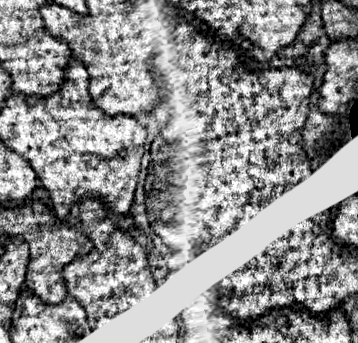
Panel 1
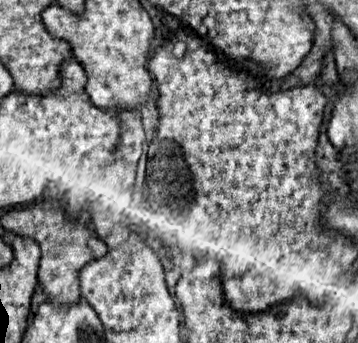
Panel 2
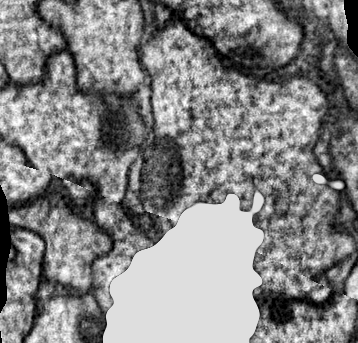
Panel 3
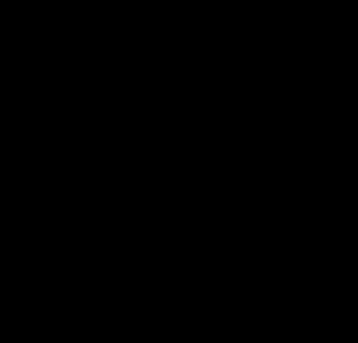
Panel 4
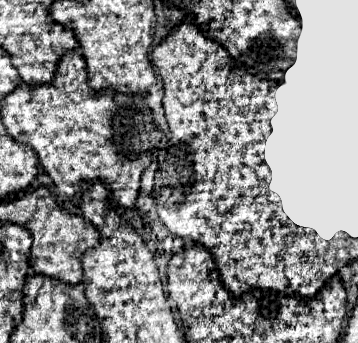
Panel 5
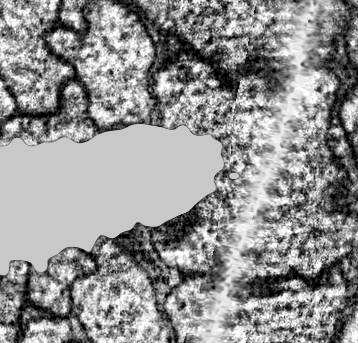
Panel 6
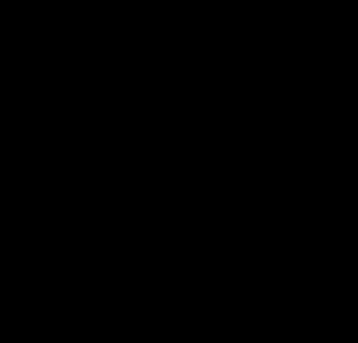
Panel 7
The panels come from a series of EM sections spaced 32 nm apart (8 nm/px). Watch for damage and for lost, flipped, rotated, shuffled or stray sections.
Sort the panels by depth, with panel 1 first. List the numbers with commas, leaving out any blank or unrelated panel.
1, 2, 6, 3, 5

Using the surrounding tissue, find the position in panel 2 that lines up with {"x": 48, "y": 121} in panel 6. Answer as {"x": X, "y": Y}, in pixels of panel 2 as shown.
{"x": 45, "y": 97}

